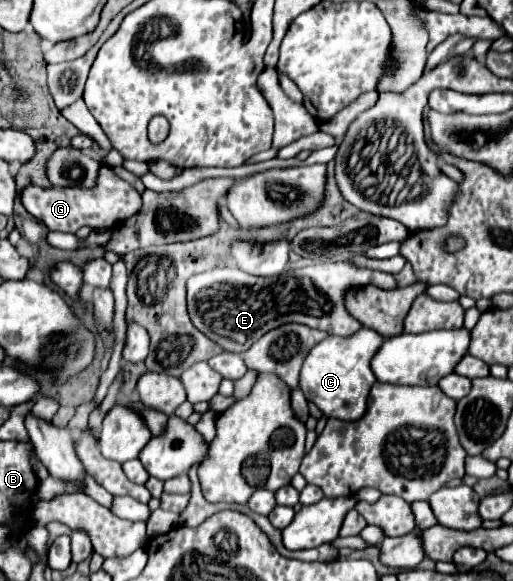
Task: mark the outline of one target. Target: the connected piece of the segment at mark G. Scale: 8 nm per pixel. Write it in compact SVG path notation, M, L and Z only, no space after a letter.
M102 164L102 168L98 170L96 184L92 188L26 186L22 190L22 204L28 210L28 214L34 216L38 222L42 222L48 230L60 230L60 232L72 232L74 234L82 226L88 226L92 230L116 228L120 222L124 222L130 216L140 212L142 196L132 184L118 178L110 166Z

